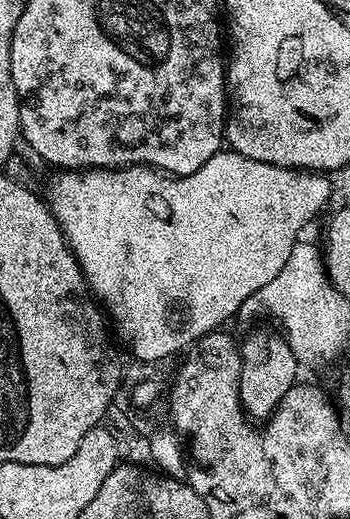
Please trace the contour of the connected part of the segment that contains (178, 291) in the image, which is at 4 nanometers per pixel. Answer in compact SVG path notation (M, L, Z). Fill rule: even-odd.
M230 150L219 151L216 156L209 158L209 162L205 162L205 166L201 166L201 170L188 176L173 176L142 164L132 164L129 168L59 170L54 174L56 176L52 178L47 194L45 193L46 203L55 215L55 221L59 223L59 228L71 247L71 253L77 258L92 293L105 305L106 315L125 335L135 339L135 356L139 360L163 360L182 348L190 349L201 337L208 336L210 332L222 329L226 325L223 323L238 313L245 298L257 294L261 286L269 286L269 282L277 278L277 273L281 266L285 266L293 246L300 243L302 236L299 235L302 234L303 227L323 207L331 204L332 182L326 175L314 170L296 170L257 162L253 158L245 158Z

